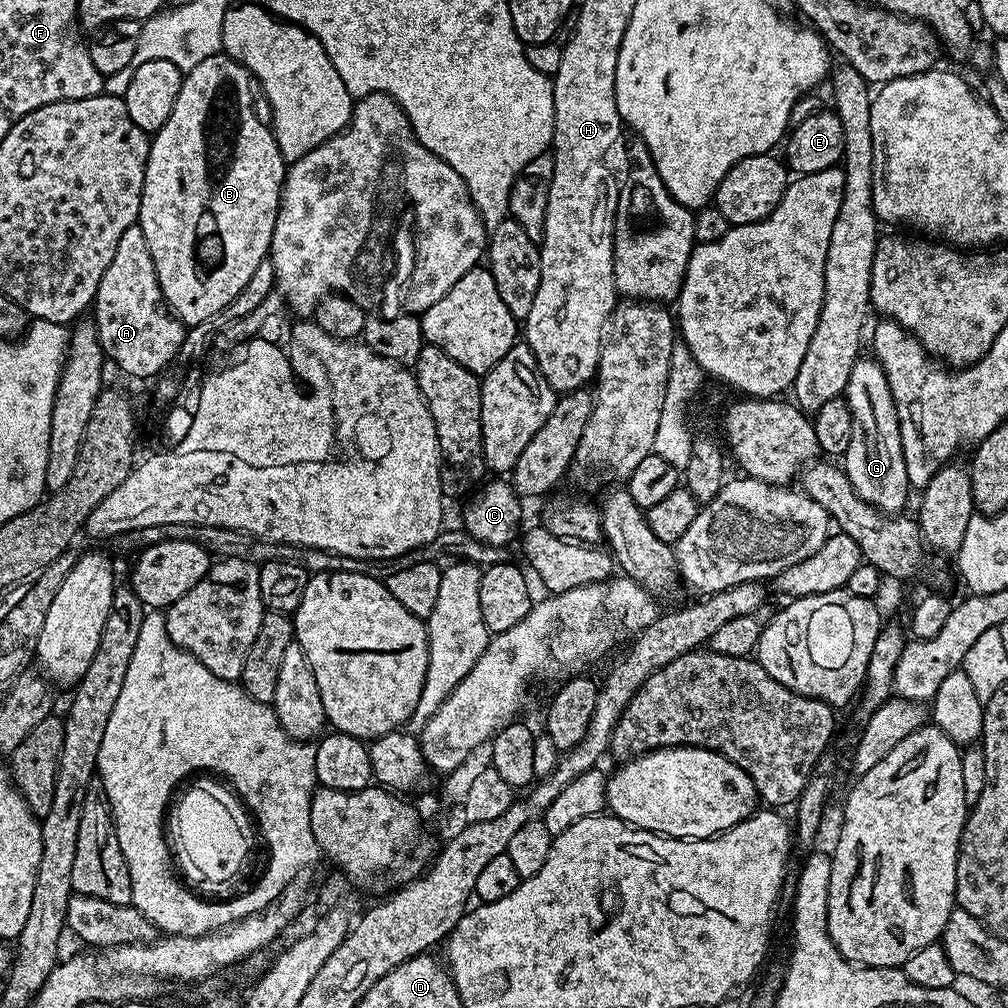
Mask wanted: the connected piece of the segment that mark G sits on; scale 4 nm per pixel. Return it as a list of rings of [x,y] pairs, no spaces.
[[[875,358],[864,359],[857,359],[848,379],[846,399],[852,411],[852,433],[842,457],[842,467],[854,490],[858,490],[866,503],[882,512],[896,514],[903,509],[900,507],[907,502],[910,493],[898,414],[882,366]]]

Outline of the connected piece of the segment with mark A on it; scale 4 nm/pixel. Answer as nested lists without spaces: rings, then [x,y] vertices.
[[[139,223],[132,224],[130,230],[126,230],[126,234],[122,234],[122,239],[118,241],[118,250],[114,250],[114,258],[110,266],[106,266],[106,274],[102,274],[102,282],[96,291],[95,312],[96,333],[105,357],[111,363],[113,360],[126,375],[159,377],[167,369],[164,367],[179,357],[186,326],[167,307],[162,306],[154,258],[150,258],[150,246],[146,246],[146,234],[142,234]]]

